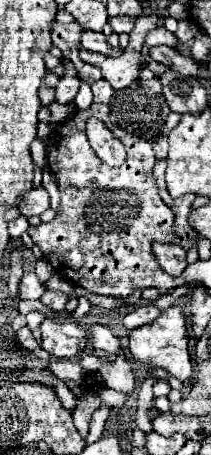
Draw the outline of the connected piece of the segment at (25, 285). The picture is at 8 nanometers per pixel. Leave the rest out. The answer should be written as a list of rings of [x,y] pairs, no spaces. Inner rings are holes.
[[[26,272],[20,282],[20,298],[24,300],[38,300],[46,292],[46,284],[40,282],[36,272]]]

